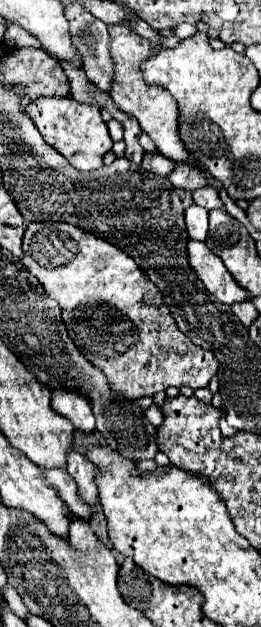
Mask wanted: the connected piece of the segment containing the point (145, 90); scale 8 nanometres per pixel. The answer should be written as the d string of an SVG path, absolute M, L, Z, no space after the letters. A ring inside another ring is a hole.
M124 20L120 24L110 24L108 26L110 32L110 56L114 62L114 78L112 78L112 90L110 96L114 100L114 104L126 112L132 114L142 130L154 140L154 144L158 146L158 152L168 156L170 160L194 160L192 154L184 148L184 144L180 144L180 136L178 136L178 112L176 112L176 100L172 98L170 92L166 92L162 86L150 86L144 82L142 72L140 72L140 64L154 54L152 44L138 36L132 28L130 22Z

